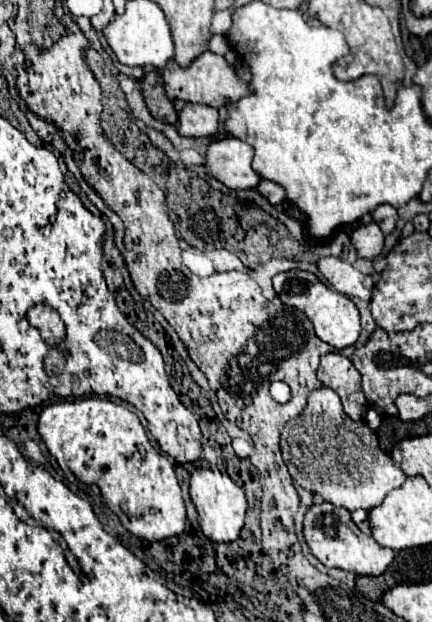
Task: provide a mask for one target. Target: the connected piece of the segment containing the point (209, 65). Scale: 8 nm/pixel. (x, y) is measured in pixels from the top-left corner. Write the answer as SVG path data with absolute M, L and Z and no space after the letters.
M205 51L201 57L197 57L197 61L189 65L189 69L181 69L175 61L169 61L167 67L163 69L163 81L165 81L165 91L169 93L171 99L203 103L215 109L229 107L231 103L237 103L239 99L251 93L249 83L237 75L235 67L229 65L223 55L217 55L211 51Z

